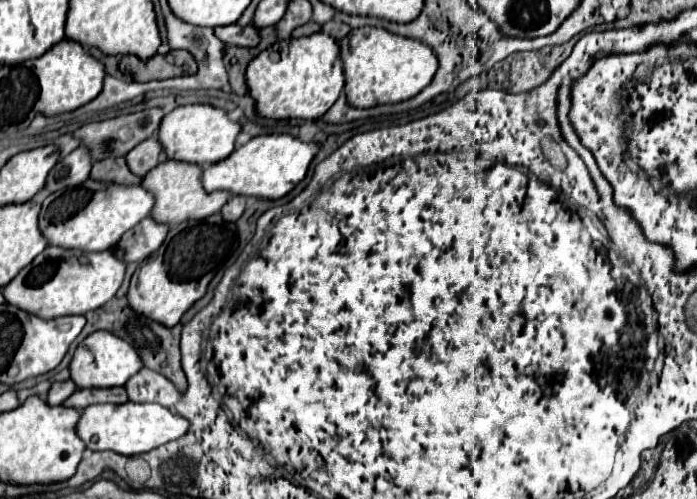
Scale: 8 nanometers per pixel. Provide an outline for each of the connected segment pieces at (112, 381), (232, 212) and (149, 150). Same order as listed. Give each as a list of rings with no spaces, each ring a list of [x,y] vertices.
[[[98,330],[86,336],[74,350],[74,356],[70,360],[70,380],[78,388],[112,388],[112,386],[124,386],[130,376],[134,376],[142,368],[140,356],[136,350],[122,338],[114,336],[112,332]]]
[[[232,196],[230,202],[226,202],[226,204],[222,206],[220,214],[222,214],[222,218],[224,218],[226,222],[236,222],[236,220],[242,216],[244,206],[246,206],[246,198],[244,198],[244,196]]]
[[[148,138],[126,154],[126,164],[128,164],[130,172],[134,172],[142,178],[148,170],[152,170],[158,164],[160,152],[162,152],[160,142],[156,138]]]

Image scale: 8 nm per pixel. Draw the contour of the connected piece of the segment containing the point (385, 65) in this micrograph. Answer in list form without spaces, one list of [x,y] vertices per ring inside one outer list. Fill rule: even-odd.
[[[364,26],[352,30],[348,36],[338,40],[338,46],[346,78],[344,94],[348,104],[354,108],[372,108],[378,104],[408,100],[432,82],[438,68],[436,54],[424,42],[396,36],[382,28]]]

